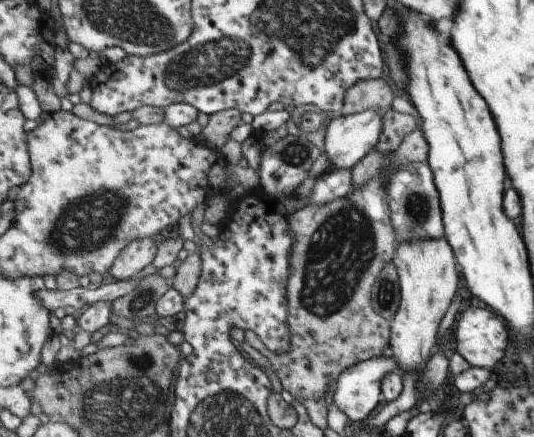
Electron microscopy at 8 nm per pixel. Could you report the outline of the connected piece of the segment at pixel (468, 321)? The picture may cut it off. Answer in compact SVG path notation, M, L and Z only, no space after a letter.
M467 308L455 316L455 349L471 366L487 370L500 361L508 346L509 338L504 322L487 308Z

